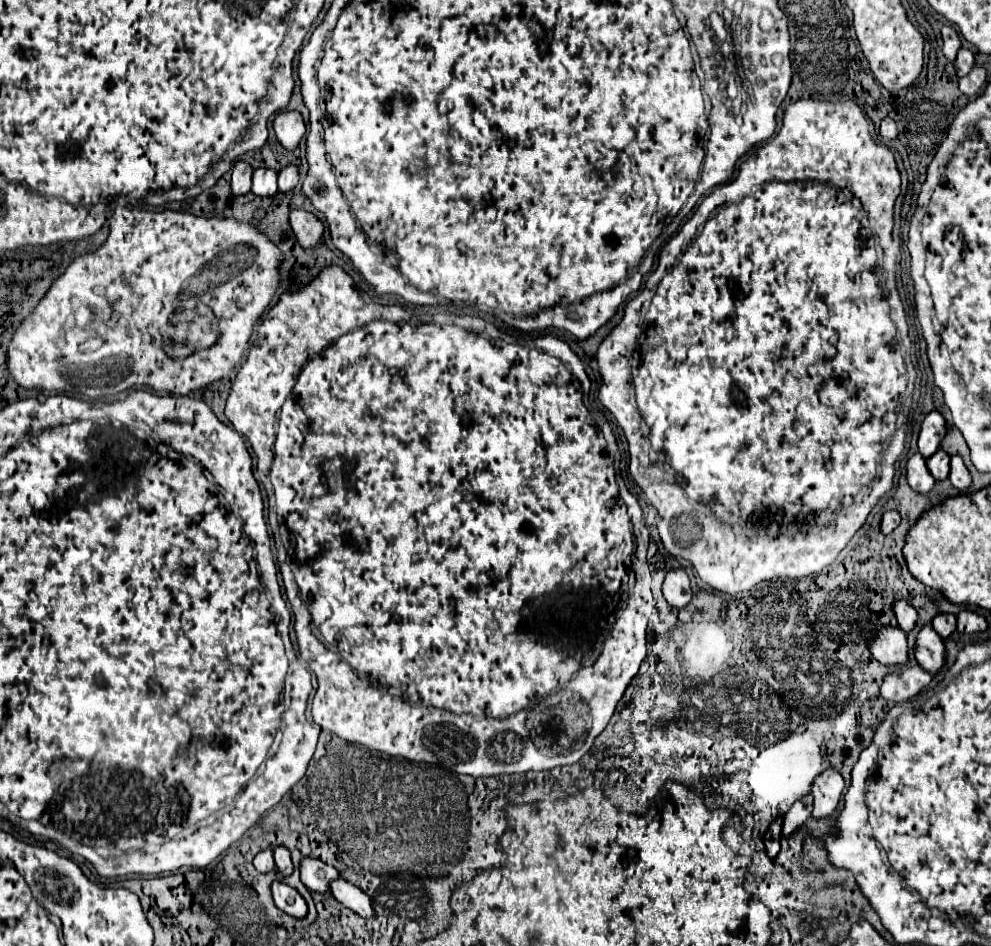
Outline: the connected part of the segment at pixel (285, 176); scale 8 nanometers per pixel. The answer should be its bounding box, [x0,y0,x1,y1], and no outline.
[278,163,300,191]

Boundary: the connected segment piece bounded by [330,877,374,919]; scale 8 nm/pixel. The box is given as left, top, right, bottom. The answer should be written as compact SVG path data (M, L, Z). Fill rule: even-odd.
M338 877L336 881L332 881L330 891L342 905L356 911L360 917L364 917L364 919L374 917L374 909L372 909L372 901L370 901L368 893L364 893L360 887L352 885L344 877Z

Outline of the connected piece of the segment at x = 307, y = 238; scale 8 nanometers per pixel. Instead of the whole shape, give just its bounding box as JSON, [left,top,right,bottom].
[290,209,324,247]

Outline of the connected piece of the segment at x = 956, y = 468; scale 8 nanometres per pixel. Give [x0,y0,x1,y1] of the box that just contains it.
[948,455,972,493]

